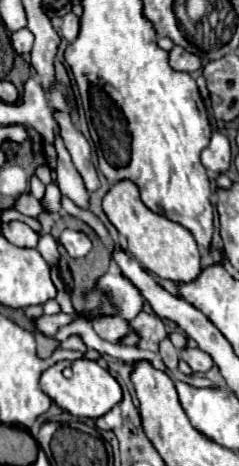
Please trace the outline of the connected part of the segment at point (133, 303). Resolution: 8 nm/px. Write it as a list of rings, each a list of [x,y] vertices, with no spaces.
[[[118,267],[110,269],[96,285],[98,289],[102,289],[108,297],[110,303],[120,307],[120,315],[126,319],[134,319],[144,305],[144,299],[140,295],[140,291],[136,291],[136,285],[130,283],[128,277],[122,279],[122,271]]]

